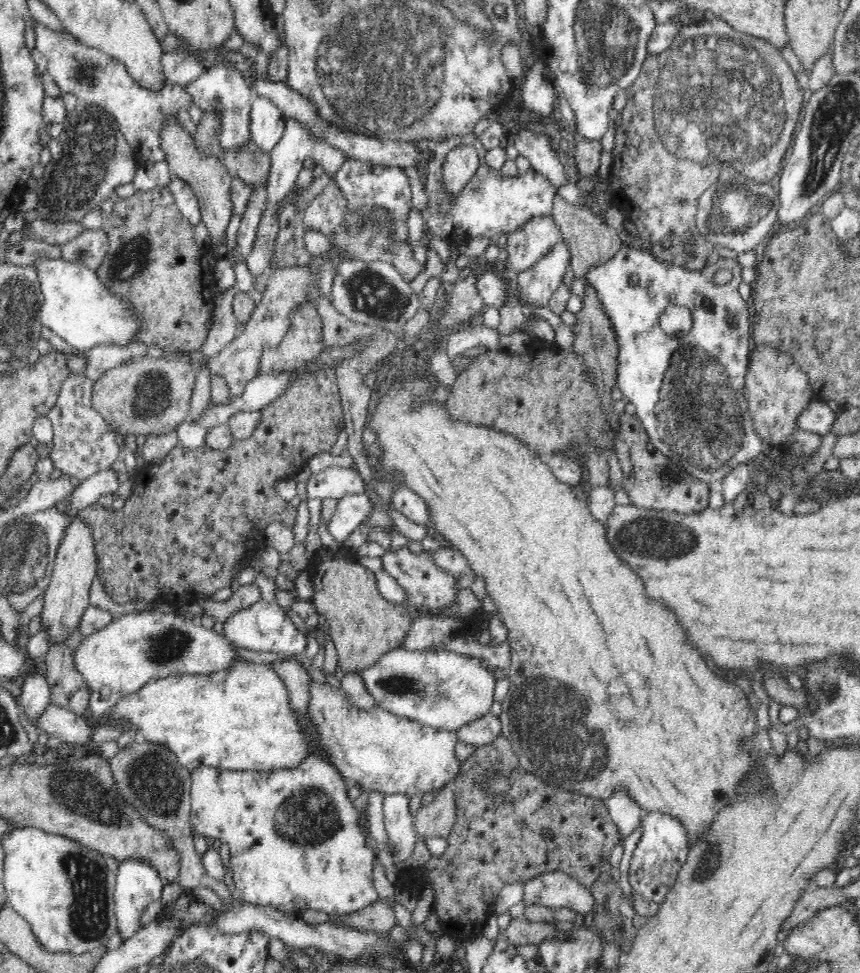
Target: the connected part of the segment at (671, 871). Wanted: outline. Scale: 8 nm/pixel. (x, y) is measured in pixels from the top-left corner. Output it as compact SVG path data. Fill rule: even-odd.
M646 812L641 820L642 838L634 850L629 867L629 881L632 892L637 891L654 906L664 901L676 881L680 867L685 864L689 846L689 835L682 822L670 813Z

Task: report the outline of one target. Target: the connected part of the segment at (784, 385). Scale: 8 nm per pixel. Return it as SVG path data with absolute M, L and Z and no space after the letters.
M754 346L752 362L745 373L745 392L749 415L754 428L764 442L778 446L796 432L796 418L808 407L814 397L814 389L806 373L799 368L792 354L780 352L770 346Z

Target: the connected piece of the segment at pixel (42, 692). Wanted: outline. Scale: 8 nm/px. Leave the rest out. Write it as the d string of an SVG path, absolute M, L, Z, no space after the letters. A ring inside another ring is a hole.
M28 676L21 687L19 700L24 710L26 720L36 724L37 719L50 706L50 687L45 680L45 676Z

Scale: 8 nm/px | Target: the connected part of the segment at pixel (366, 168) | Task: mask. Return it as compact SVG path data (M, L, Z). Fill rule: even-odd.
M348 158L342 168L336 172L334 182L339 186L342 194L345 194L349 215L353 215L353 212L356 211L355 217L358 216L364 207L368 207L369 210L376 208L385 217L385 224L387 225L385 230L389 231L388 237L391 240L394 240L394 242L404 242L408 238L408 224L406 220L408 220L413 206L410 182L403 169L398 166L380 166L379 164L370 164L369 162Z

